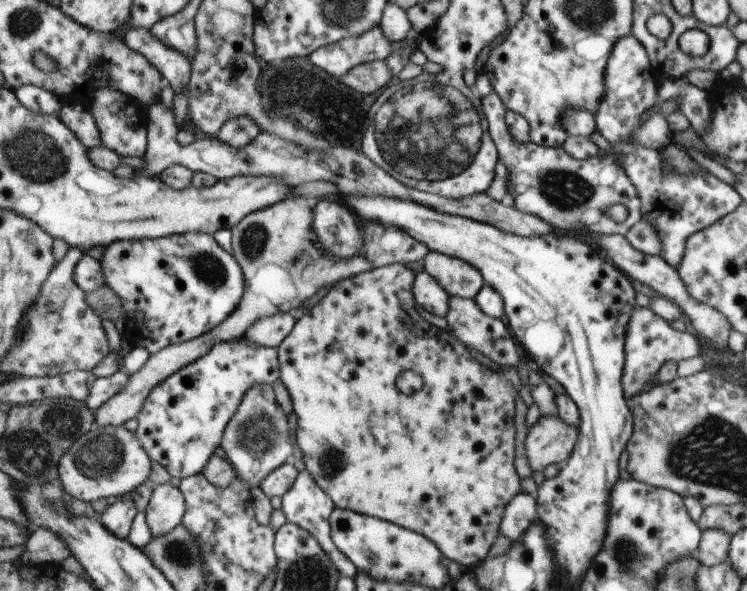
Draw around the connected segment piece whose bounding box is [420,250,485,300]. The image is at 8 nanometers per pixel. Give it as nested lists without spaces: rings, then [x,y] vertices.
[[[432,250],[428,251],[420,268],[435,277],[451,298],[474,300],[485,285],[482,273],[468,261]]]

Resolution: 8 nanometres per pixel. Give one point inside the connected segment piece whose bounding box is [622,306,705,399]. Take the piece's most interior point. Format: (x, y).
(650, 341)

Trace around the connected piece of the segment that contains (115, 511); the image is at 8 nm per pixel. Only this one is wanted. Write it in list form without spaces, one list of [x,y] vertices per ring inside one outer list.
[[[120,499],[118,502],[110,505],[103,514],[101,522],[116,536],[120,538],[129,538],[135,526],[136,517],[140,514],[138,506],[133,499]]]

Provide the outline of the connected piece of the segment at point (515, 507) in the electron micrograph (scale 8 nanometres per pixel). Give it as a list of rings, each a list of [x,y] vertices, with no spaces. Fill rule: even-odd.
[[[527,492],[520,494],[511,500],[504,511],[500,536],[506,536],[512,541],[522,540],[524,532],[528,532],[528,528],[532,528],[532,524],[536,524],[538,520],[538,500]]]

